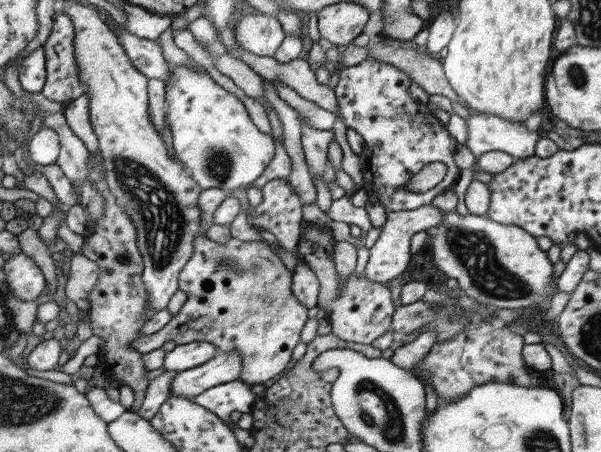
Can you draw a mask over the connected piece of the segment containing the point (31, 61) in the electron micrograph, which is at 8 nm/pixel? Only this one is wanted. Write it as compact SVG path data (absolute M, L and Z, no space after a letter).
M42 46L28 54L21 53L22 62L17 67L21 78L19 85L26 93L37 93L45 83L45 57Z

